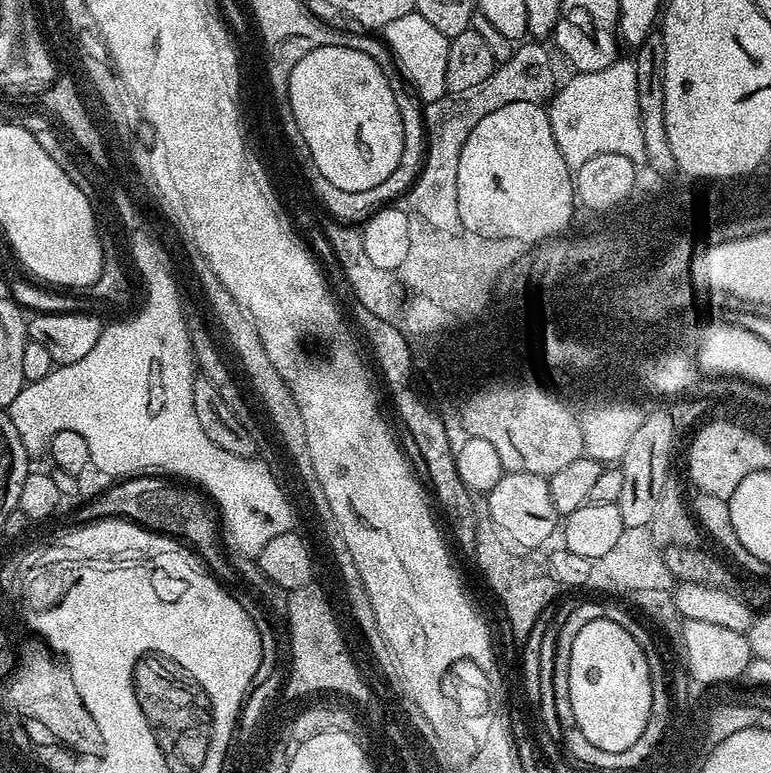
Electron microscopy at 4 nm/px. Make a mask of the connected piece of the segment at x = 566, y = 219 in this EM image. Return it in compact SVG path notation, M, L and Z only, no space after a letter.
M510 102L510 106L498 106L494 114L486 114L486 118L470 130L470 138L466 138L466 146L462 146L462 158L458 158L458 187L460 216L464 216L464 224L476 232L488 233L488 236L521 235L533 242L551 241L571 222L572 207L578 204L574 176L558 150L558 142L554 142L548 113L534 102Z

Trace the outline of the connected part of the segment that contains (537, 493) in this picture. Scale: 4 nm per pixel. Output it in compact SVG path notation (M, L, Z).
M505 472L504 477L498 482L498 486L494 486L486 493L486 500L488 500L488 512L492 515L493 522L491 521L491 523L513 545L524 550L532 550L528 548L536 548L551 538L552 523L555 520L557 523L558 513L552 505L545 477L529 472Z

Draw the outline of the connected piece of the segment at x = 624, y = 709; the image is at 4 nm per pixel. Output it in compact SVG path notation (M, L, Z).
M605 618L586 622L586 626L578 630L578 638L574 638L574 646L570 650L568 701L574 710L576 725L582 734L586 734L587 740L598 746L598 750L625 752L634 746L634 742L638 742L638 738L642 738L642 730L646 730L652 709L650 670L642 646L628 633L620 620Z

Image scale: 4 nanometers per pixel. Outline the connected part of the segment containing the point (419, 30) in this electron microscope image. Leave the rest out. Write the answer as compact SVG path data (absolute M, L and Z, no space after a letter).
M415 11L387 24L382 29L382 40L391 52L393 61L399 64L401 72L404 73L404 79L412 85L416 95L424 104L445 99L448 92L446 62L449 37L443 36L432 23L422 18L422 14Z

